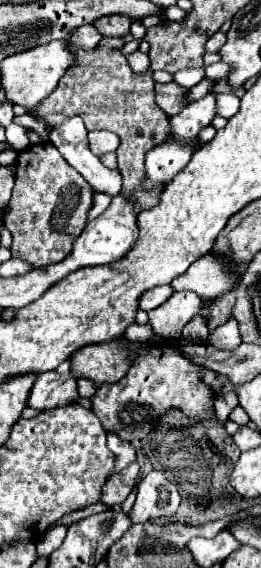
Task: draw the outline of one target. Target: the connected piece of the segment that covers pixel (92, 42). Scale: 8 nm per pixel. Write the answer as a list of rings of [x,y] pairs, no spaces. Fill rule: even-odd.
[[[78,26],[78,28],[74,28],[72,30],[72,34],[70,34],[70,38],[68,38],[68,42],[76,48],[96,48],[98,46],[98,42],[102,40],[102,36],[96,32],[96,28],[94,26]]]

